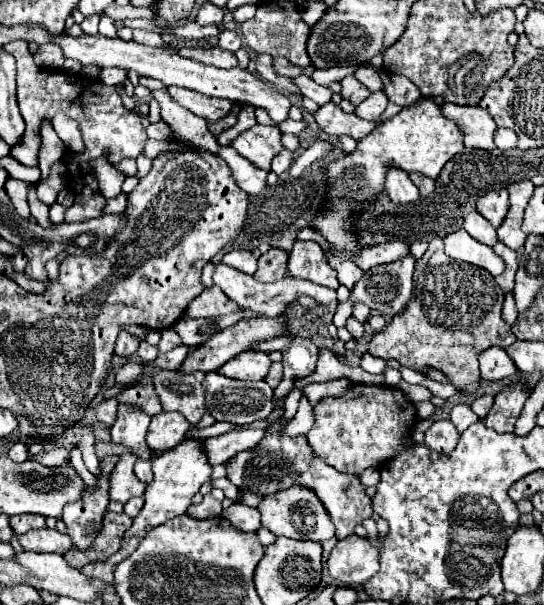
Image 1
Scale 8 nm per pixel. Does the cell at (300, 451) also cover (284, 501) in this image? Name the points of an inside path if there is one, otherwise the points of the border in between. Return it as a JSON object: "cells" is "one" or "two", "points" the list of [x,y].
{"cells":"two","points":[[263,496],[276,494],[295,486],[302,486],[303,488],[313,490],[329,513],[335,527],[335,537]]}

